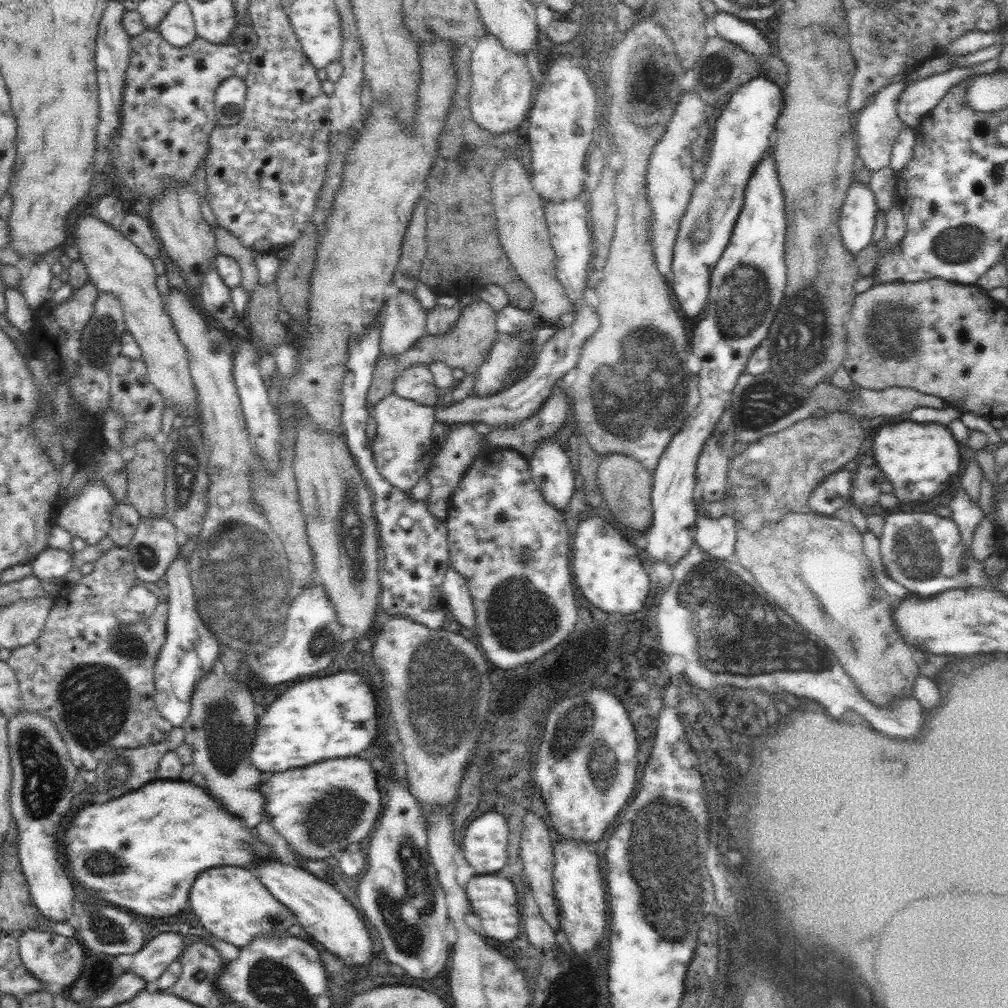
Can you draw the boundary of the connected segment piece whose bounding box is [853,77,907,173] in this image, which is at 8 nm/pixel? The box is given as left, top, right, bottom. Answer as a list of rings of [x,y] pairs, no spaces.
[[[905,77],[899,82],[890,82],[876,92],[875,99],[866,105],[862,111],[853,118],[855,134],[857,135],[857,150],[859,158],[870,172],[878,172],[891,162],[892,148],[904,124],[897,114],[896,105],[901,92],[907,87]]]

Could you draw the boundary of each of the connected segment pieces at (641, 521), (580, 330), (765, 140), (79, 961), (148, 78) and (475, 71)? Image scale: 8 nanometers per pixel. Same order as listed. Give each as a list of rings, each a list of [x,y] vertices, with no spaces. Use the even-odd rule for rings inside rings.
[[[622,453],[605,454],[597,468],[597,481],[603,499],[619,522],[642,533],[650,528],[653,521],[651,505],[653,473],[648,472],[641,462]]]
[[[587,305],[575,306],[575,320],[571,326],[558,329],[557,332],[548,339],[536,352],[536,363],[528,374],[495,395],[489,397],[476,397],[470,395],[460,402],[449,407],[437,405],[435,417],[438,422],[442,422],[449,427],[460,423],[484,422],[490,428],[512,428],[518,426],[521,420],[531,417],[543,405],[549,397],[552,387],[559,378],[570,379],[577,365],[583,344],[591,337],[600,326],[600,319],[596,308]]]
[[[760,73],[730,95],[721,116],[716,120],[716,126],[712,128],[714,130],[714,134],[712,134],[714,145],[710,158],[705,164],[704,179],[694,184],[694,191],[692,191],[690,203],[681,220],[673,248],[672,277],[669,278],[669,283],[678,299],[680,313],[683,316],[684,314],[690,318],[700,316],[700,312],[707,306],[712,270],[720,260],[732,236],[734,225],[744,204],[745,190],[750,177],[755,171],[756,165],[762,161],[762,157],[771,150],[770,134],[776,127],[776,121],[780,117],[783,106],[783,89],[770,80],[766,73]]]
[[[27,929],[18,937],[22,964],[43,984],[56,982],[69,988],[78,980],[84,968],[86,948],[79,942],[77,936],[66,937],[55,932]]]
[[[148,29],[147,34],[144,38],[133,38],[132,51],[130,55],[130,60],[127,66],[126,71],[126,80],[124,87],[124,96],[122,99],[122,120],[120,120],[120,130],[114,138],[114,152],[112,152],[111,166],[113,166],[115,178],[115,184],[119,184],[122,187],[126,188],[128,192],[136,194],[141,201],[155,200],[155,198],[161,198],[162,193],[172,185],[172,181],[186,181],[188,183],[192,176],[196,175],[196,170],[200,166],[200,162],[205,160],[206,153],[208,153],[208,140],[214,131],[214,128],[217,126],[217,119],[215,114],[215,92],[216,89],[220,86],[220,83],[223,80],[226,80],[228,77],[234,76],[234,68],[236,65],[241,62],[240,59],[241,51],[239,48],[232,44],[231,41],[226,43],[213,43],[208,39],[199,37],[196,35],[196,38],[192,39],[192,42],[189,42],[186,46],[177,47],[171,45],[161,34],[159,30]]]
[[[489,32],[472,49],[469,101],[472,119],[480,129],[496,135],[522,130],[531,106],[531,96],[536,88],[526,62],[526,54],[519,55],[509,51],[497,36]]]

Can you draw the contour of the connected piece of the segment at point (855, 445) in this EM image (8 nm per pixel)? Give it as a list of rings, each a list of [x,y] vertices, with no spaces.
[[[833,410],[832,412],[827,412],[826,416],[815,417],[814,415],[810,415],[807,419],[799,420],[795,422],[792,426],[785,428],[777,433],[767,434],[763,436],[760,440],[756,440],[751,443],[745,444],[743,450],[734,455],[731,459],[729,469],[727,470],[727,490],[728,498],[727,501],[727,509],[728,514],[733,516],[736,522],[742,523],[747,528],[752,531],[763,530],[762,525],[764,523],[768,523],[769,526],[772,526],[774,523],[777,523],[786,513],[789,512],[807,512],[809,510],[809,496],[812,494],[812,491],[827,477],[832,473],[842,469],[848,462],[851,462],[853,458],[858,454],[858,450],[860,450],[860,446],[862,446],[862,442],[864,442],[864,429],[860,425],[860,419],[854,416],[851,412],[845,412],[845,410]]]

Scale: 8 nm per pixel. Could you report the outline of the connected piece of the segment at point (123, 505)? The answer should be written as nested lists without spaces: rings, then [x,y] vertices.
[[[120,502],[112,512],[108,535],[118,546],[128,546],[141,519],[135,506],[128,502]]]

